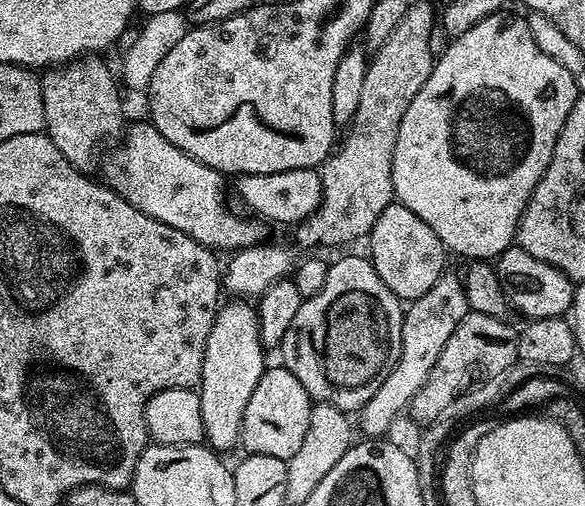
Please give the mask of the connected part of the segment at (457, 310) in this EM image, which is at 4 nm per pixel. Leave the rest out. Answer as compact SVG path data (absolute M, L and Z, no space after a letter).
M446 272L436 281L434 288L426 292L426 296L418 296L407 303L402 320L402 352L398 364L382 380L382 388L370 396L368 403L358 412L358 430L361 435L376 440L396 422L400 413L407 411L412 398L426 384L426 376L430 376L430 368L438 364L438 356L442 356L442 348L446 348L446 340L454 336L454 328L458 328L461 320L470 311L464 300L464 283L452 272Z

